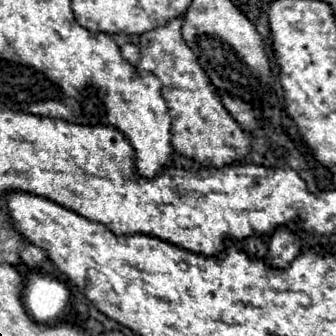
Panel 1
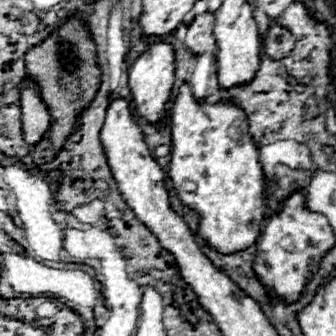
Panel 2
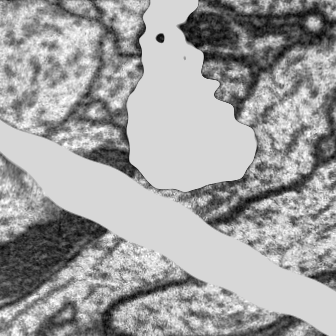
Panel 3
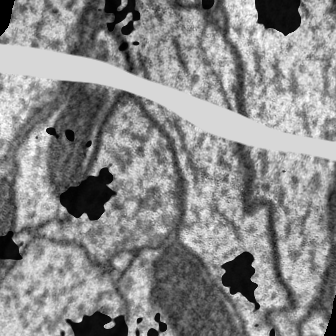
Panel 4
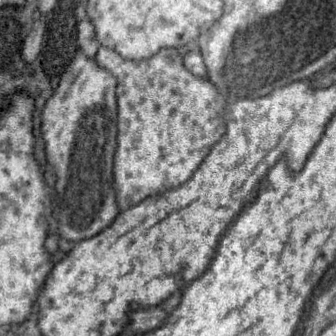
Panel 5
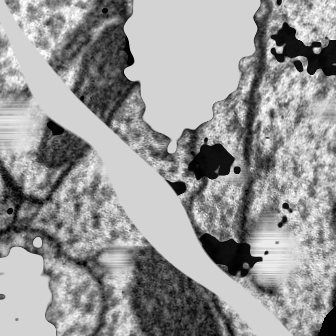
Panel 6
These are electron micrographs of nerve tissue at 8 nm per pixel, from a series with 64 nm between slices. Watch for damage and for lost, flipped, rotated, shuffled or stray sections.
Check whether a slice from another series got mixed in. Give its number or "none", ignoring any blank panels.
2

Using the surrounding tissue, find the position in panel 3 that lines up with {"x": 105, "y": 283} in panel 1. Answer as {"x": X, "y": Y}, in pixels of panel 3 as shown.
{"x": 245, "y": 309}

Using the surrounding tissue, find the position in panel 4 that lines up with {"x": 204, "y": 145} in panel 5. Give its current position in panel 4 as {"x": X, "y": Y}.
{"x": 172, "y": 196}

